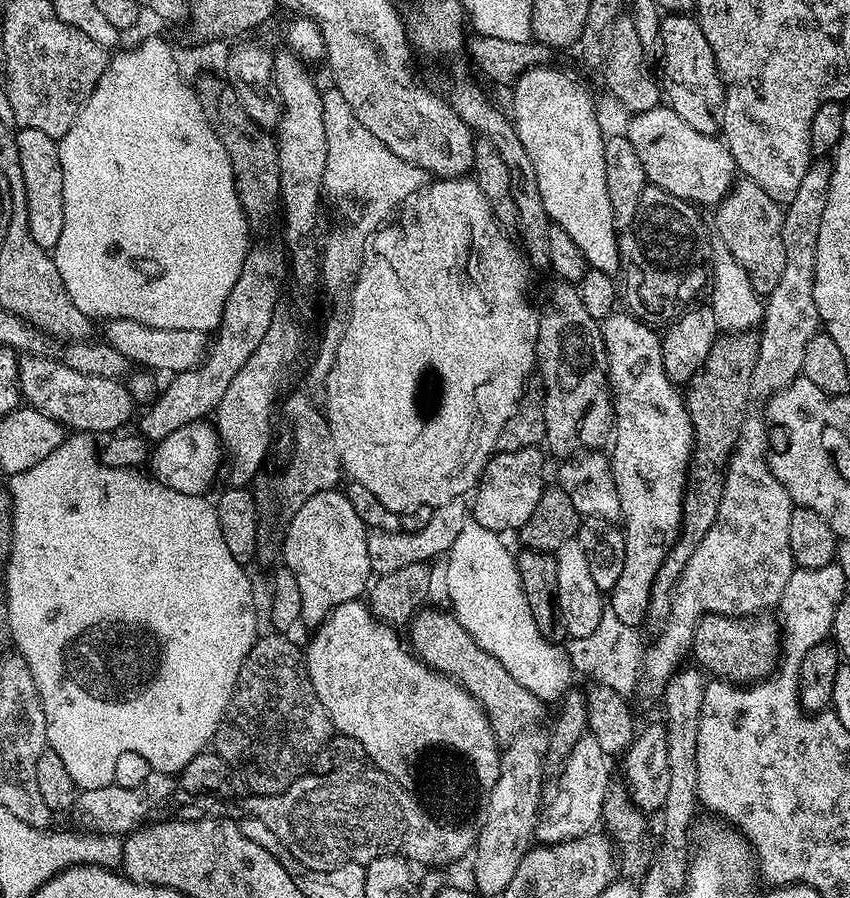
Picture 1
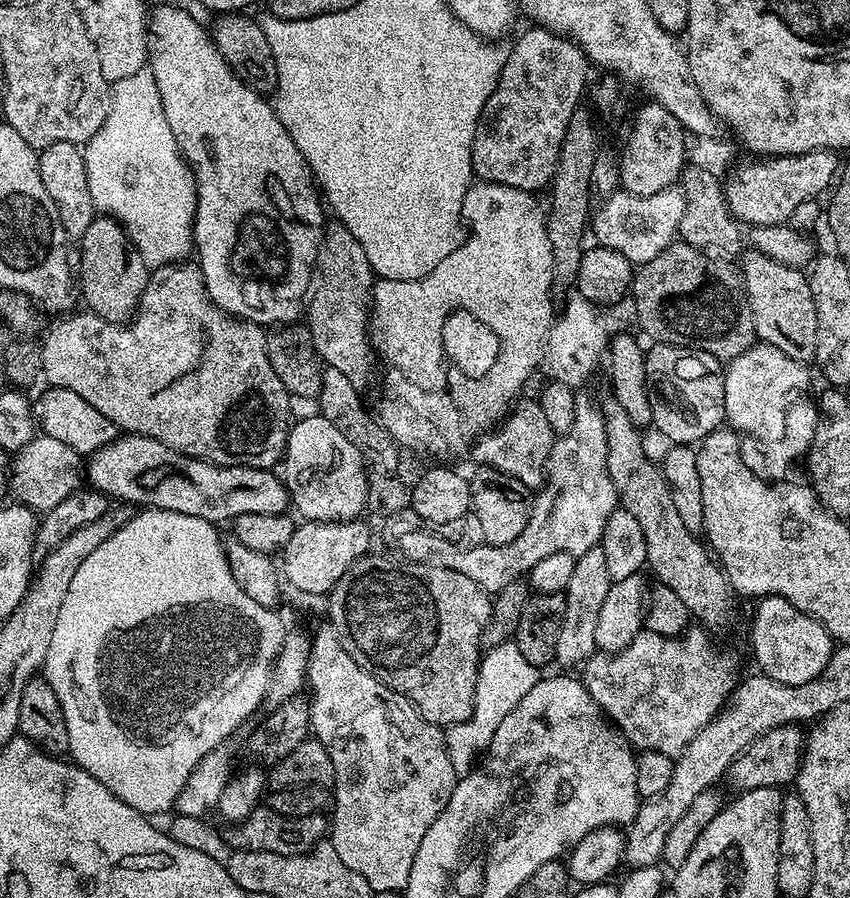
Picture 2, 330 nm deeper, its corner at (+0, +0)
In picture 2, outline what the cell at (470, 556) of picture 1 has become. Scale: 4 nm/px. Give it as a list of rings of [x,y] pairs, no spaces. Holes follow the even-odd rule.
[[[515,642],[499,644],[481,655],[472,716],[466,722],[447,725],[444,734],[446,750],[450,754],[450,762],[457,777],[472,771],[478,757],[494,738],[494,730],[498,730],[502,718],[506,718],[506,714],[510,714],[510,710],[514,710],[514,706],[518,706],[518,702],[522,702],[522,698],[526,698],[526,694],[530,694],[530,690],[534,690],[541,679],[538,669],[526,662],[526,658],[522,658]]]

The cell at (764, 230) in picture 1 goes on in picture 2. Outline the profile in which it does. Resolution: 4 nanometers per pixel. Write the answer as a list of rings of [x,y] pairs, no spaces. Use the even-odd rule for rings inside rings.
[[[755,250],[745,251],[740,262],[738,268],[742,273],[745,297],[754,314],[757,337],[790,358],[801,362],[815,361],[818,314],[814,310],[814,294],[810,294],[807,275],[799,268],[776,262]]]

